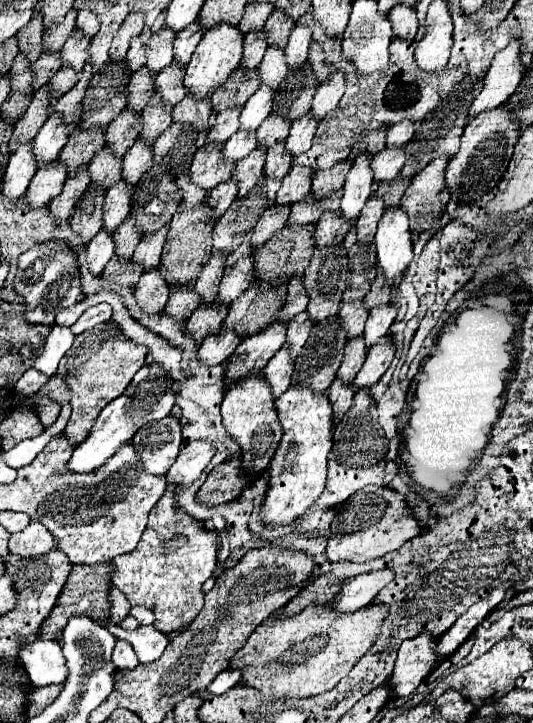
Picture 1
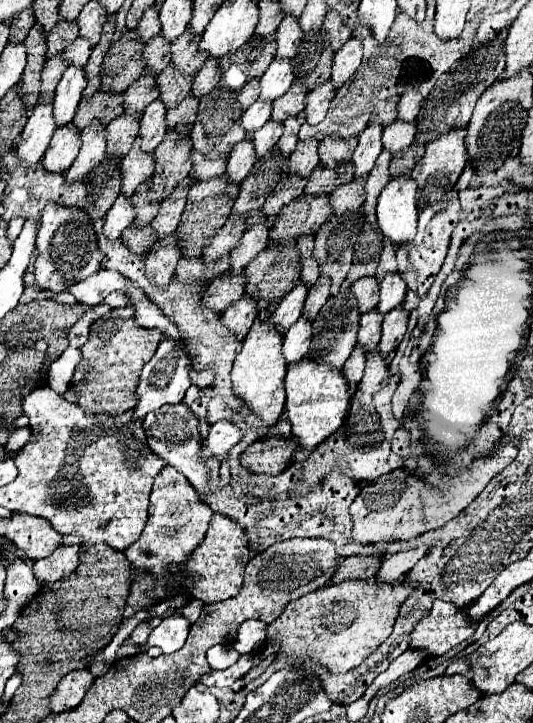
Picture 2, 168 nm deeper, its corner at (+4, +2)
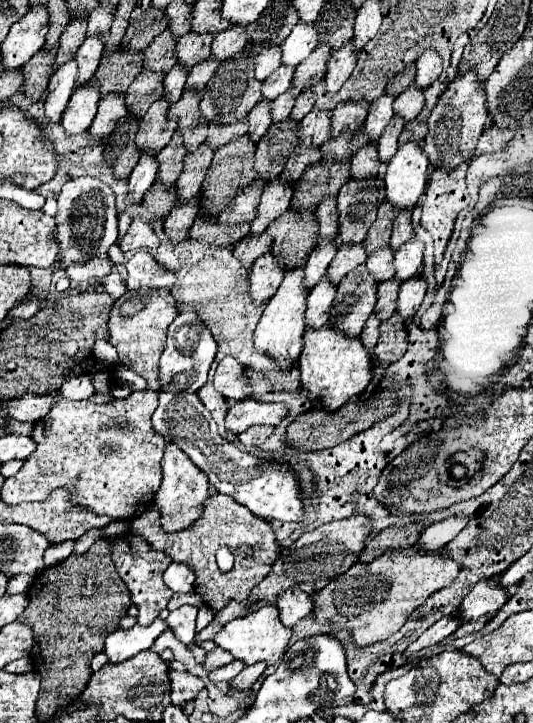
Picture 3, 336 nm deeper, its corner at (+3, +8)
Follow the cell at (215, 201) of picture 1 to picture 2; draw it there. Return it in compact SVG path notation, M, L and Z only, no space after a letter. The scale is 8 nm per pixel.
M247 137L237 147L233 147L233 151L227 159L225 173L227 173L229 181L233 185L239 185L247 177L247 173L251 171L253 163L255 163L255 151L253 151L253 145L251 145L251 137Z

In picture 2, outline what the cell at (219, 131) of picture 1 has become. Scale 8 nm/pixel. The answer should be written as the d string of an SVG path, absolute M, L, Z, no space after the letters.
M253 79L253 81L249 81L249 83L237 93L237 101L239 101L239 105L241 105L241 111L249 109L249 107L255 103L255 99L257 99L257 85L259 85L259 79Z

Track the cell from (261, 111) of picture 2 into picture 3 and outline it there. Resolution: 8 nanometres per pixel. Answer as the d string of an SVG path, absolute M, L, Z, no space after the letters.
M280 65L272 75L268 75L264 79L264 87L262 87L262 97L264 99L276 99L278 95L282 95L290 85L292 85L292 77L296 73L296 67L290 65Z

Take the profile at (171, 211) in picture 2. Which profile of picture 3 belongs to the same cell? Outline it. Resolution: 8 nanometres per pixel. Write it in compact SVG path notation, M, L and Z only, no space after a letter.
M202 143L196 151L186 155L184 171L176 181L178 199L192 199L194 195L198 195L202 181L206 177L206 171L212 163L212 155L214 155L214 149L208 147L206 143Z

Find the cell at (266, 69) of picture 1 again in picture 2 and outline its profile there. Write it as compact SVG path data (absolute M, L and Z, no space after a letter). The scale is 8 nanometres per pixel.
M283 17L277 33L275 33L275 59L293 59L297 47L301 43L301 31L297 25L297 17Z

